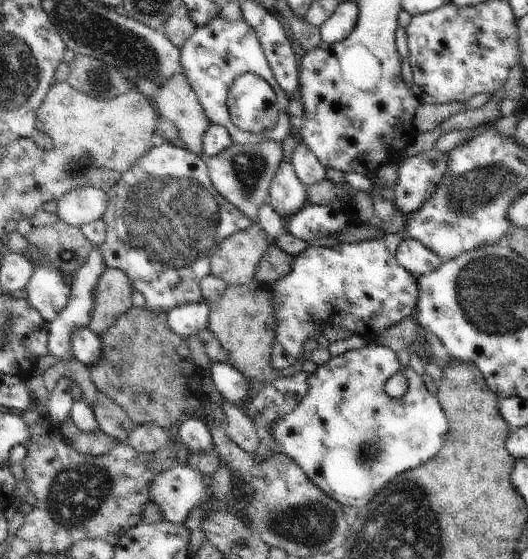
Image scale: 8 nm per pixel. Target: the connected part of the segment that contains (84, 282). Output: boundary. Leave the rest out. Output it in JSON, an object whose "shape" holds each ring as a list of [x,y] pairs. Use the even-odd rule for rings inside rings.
{"shape":[[[93,249],[88,256],[88,259],[82,267],[71,275],[70,287],[71,296],[66,307],[58,314],[58,317],[48,324],[48,349],[50,354],[56,355],[63,360],[74,359],[74,351],[72,351],[72,335],[76,329],[84,327],[88,329],[90,327],[90,321],[92,321],[92,311],[94,311],[94,299],[96,299],[96,285],[98,285],[98,279],[104,275],[104,271],[108,269],[108,265],[104,263],[104,257],[98,249]]]}

